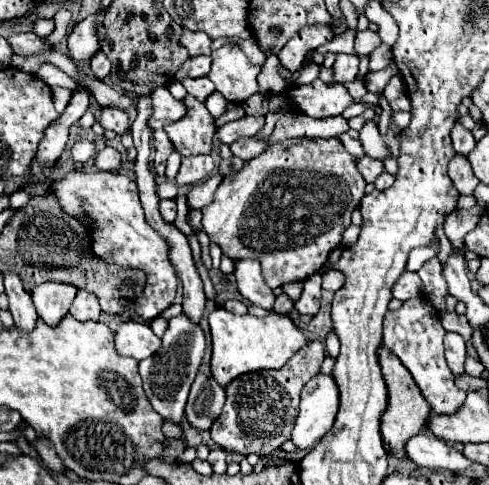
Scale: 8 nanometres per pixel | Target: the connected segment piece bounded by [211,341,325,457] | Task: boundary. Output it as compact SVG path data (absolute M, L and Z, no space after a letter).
M309 341L309 345L301 347L283 369L277 371L253 371L237 377L227 385L227 401L211 425L213 441L229 451L249 455L257 453L261 457L271 455L281 449L281 445L291 439L293 421L297 417L299 393L305 383L319 373L321 363L325 359L325 345L321 341Z

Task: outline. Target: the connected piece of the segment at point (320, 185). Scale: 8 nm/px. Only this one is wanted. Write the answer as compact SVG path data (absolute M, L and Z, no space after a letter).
M337 137L281 141L271 145L261 157L247 161L239 173L223 177L213 203L203 207L203 229L211 243L219 245L229 259L257 259L271 289L293 281L305 281L317 273L327 263L329 253L341 245L341 235L351 225L351 213L359 207L365 185L353 157Z

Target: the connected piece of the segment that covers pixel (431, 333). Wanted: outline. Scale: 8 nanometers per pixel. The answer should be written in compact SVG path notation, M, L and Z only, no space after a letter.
M415 297L403 303L397 311L387 311L383 321L383 345L395 353L401 363L409 369L415 383L419 385L423 397L429 401L435 413L453 415L465 403L467 391L461 391L453 383L453 375L443 357L443 335L445 329L439 321L435 309L425 301L425 297Z

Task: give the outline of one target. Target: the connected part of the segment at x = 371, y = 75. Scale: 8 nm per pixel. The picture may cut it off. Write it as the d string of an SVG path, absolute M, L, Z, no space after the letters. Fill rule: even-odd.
M389 65L383 71L367 71L365 73L365 85L373 93L381 93L389 81L389 77L395 73L395 65Z

